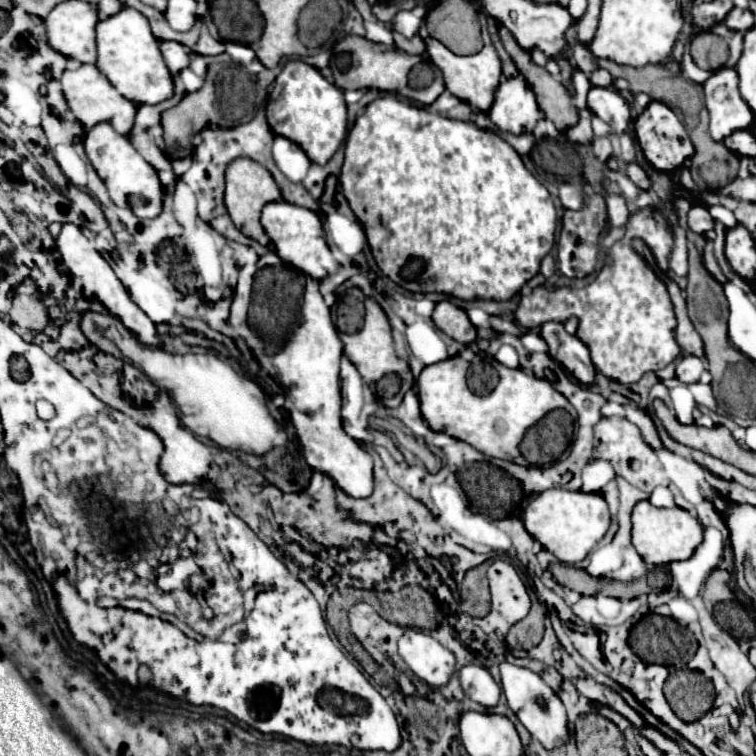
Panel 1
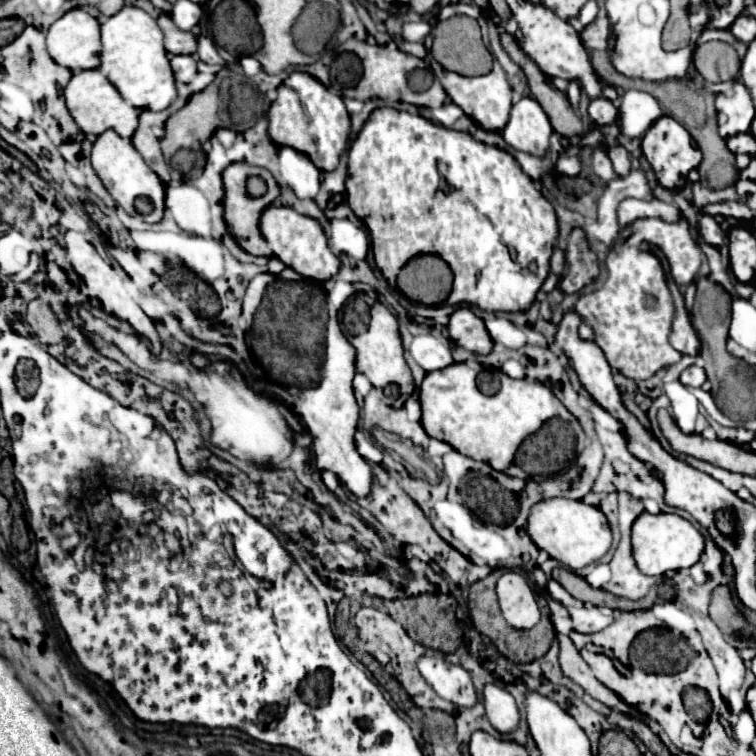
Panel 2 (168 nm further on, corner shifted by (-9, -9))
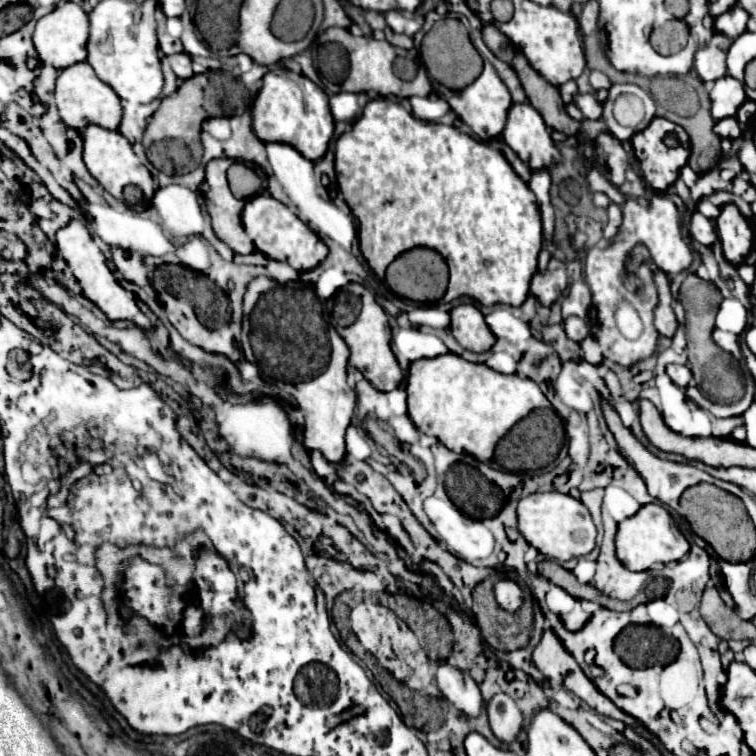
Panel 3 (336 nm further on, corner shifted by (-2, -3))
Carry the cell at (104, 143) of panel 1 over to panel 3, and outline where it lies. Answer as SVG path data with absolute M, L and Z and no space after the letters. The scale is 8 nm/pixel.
M88 126L82 134L82 140L84 140L84 164L86 168L90 170L90 174L100 182L100 186L110 192L114 198L122 200L124 202L124 196L122 196L122 190L124 186L128 184L134 184L138 188L142 188L144 192L144 200L146 204L152 200L156 188L154 188L154 180L152 180L152 174L148 172L148 168L138 160L138 156L134 154L134 150L130 148L130 142L116 130L106 130L102 126Z

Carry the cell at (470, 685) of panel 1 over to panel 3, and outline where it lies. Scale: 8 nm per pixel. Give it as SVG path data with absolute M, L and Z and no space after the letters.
M494 694L486 706L490 728L502 742L512 742L522 728L522 714L508 694Z

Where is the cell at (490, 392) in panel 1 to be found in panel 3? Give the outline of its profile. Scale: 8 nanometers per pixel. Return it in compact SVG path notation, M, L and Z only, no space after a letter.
M452 352L434 360L416 360L408 372L408 416L416 428L438 438L458 454L470 454L488 466L496 466L494 448L498 440L536 408L552 408L538 384L518 374L500 374L486 364L468 362Z

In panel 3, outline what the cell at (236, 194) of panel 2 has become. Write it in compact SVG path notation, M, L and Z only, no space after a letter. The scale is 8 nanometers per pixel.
M216 158L206 166L208 192L204 194L208 212L212 216L212 228L216 236L238 254L252 254L254 242L242 228L244 200L236 200L228 188L226 170L234 164L232 158Z

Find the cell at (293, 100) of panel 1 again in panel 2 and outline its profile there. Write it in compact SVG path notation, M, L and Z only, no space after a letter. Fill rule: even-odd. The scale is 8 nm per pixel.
M293 72L277 88L277 100L271 104L269 138L279 146L291 146L305 152L311 162L325 172L331 172L339 164L339 156L347 146L351 122L341 96L331 94L317 78L305 72ZM301 106L305 120L301 122Z

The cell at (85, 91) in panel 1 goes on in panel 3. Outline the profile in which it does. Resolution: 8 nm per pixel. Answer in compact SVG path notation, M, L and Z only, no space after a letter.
M78 62L74 66L60 70L60 74L56 78L56 92L54 94L56 94L56 106L60 110L60 116L62 116L64 124L68 124L70 128L82 132L86 126L98 124L108 130L118 130L120 120L122 120L122 112L124 112L120 98L106 82L102 82L96 76L96 72L90 68L88 62Z

